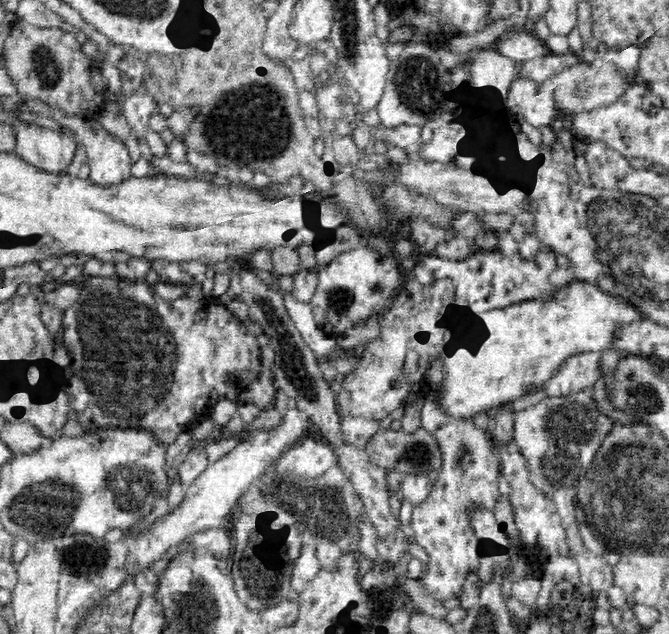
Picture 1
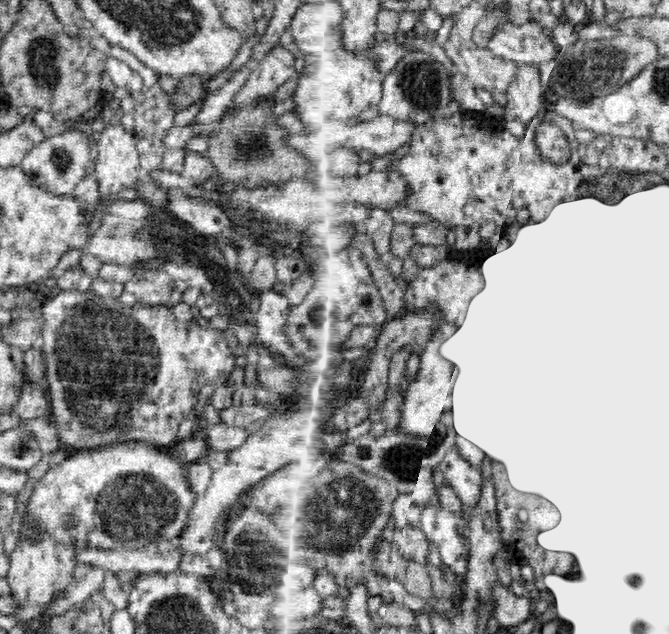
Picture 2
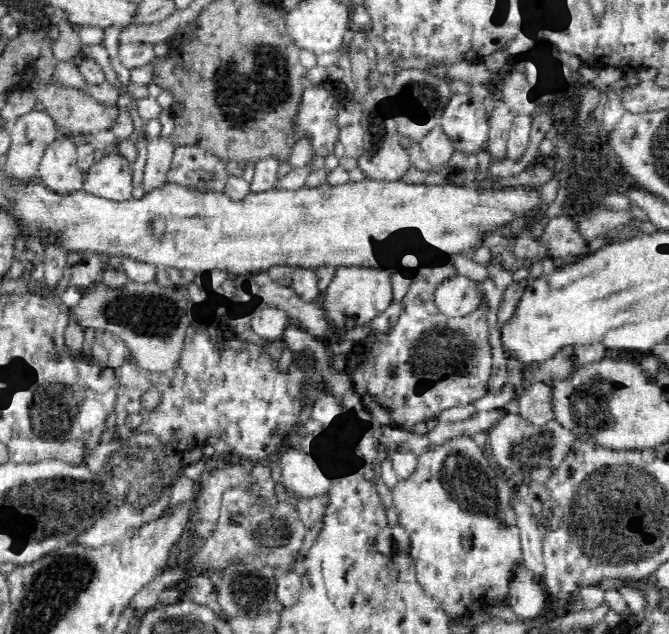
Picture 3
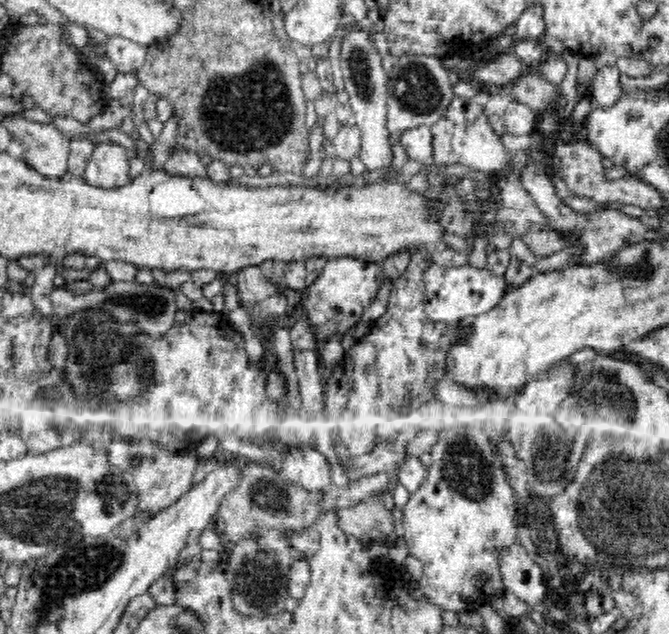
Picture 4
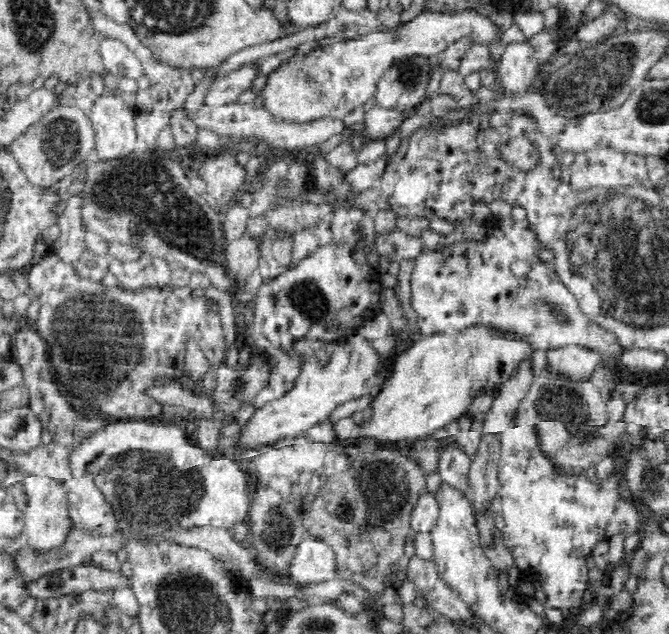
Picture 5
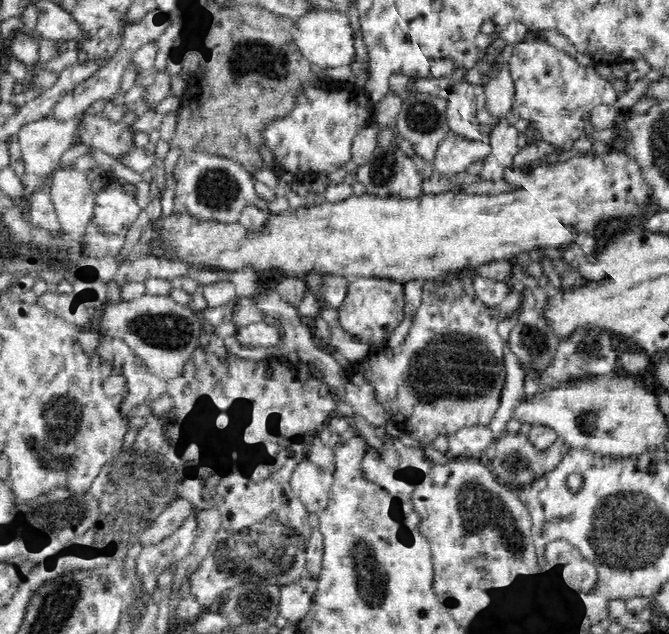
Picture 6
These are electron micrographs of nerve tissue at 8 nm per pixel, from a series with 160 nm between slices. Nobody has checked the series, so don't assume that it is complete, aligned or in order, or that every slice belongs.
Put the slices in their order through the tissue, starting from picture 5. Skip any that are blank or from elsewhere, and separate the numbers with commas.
5, 2, 1, 4, 3, 6

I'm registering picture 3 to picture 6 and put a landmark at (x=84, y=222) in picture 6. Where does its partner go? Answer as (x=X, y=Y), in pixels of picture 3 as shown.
(x=76, y=213)

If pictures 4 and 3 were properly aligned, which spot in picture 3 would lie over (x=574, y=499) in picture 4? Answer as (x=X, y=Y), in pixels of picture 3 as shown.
(x=566, y=498)

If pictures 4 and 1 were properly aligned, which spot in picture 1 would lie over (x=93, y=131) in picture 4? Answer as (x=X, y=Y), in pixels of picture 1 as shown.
(x=93, y=136)

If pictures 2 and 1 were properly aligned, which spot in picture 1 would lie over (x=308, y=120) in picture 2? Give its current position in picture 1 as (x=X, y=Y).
(x=302, y=105)

